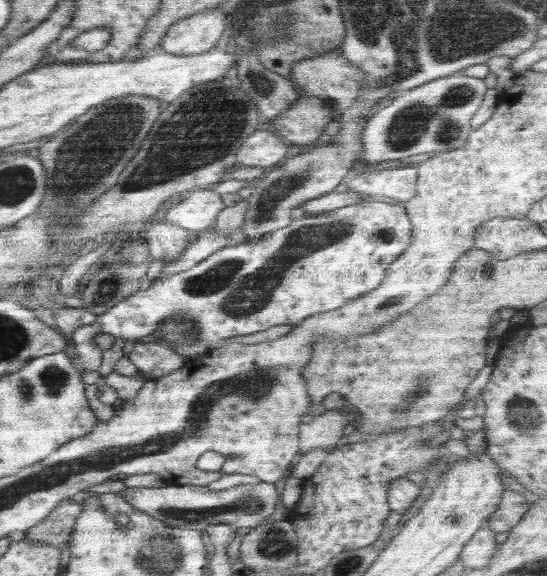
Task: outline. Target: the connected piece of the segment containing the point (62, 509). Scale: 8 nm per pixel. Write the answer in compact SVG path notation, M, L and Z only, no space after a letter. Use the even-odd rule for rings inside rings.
M71 499L61 501L45 519L19 536L62 549L64 545L70 545L76 517L81 511L83 505Z

